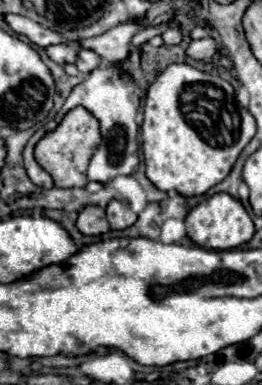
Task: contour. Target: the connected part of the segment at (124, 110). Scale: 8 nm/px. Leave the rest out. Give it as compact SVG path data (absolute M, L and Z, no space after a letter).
M102 67L102 69L94 69L88 79L84 79L80 85L76 85L72 89L72 93L68 95L68 99L64 101L64 105L60 107L60 111L56 113L56 117L48 123L44 123L26 143L24 151L22 151L22 157L24 157L24 167L26 167L26 173L30 177L30 181L42 189L50 189L54 183L52 183L52 177L40 169L40 165L36 165L34 161L34 155L32 155L32 149L36 145L36 141L48 133L48 129L54 129L64 113L76 105L84 105L90 113L94 113L94 117L98 117L100 121L100 131L102 131L102 143L98 145L94 157L90 159L90 165L88 165L88 181L98 181L98 183L110 183L114 177L118 175L130 175L136 171L140 159L138 159L138 141L136 141L136 135L138 135L138 125L136 125L136 113L138 113L138 107L140 107L140 97L136 95L136 83L128 77L122 79L120 75L120 69L118 67Z

